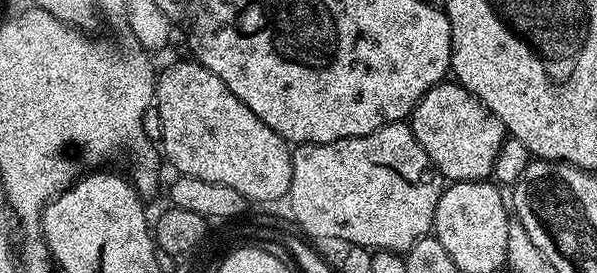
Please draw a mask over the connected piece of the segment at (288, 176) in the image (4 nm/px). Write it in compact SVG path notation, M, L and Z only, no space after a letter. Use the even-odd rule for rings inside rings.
M197 61L174 63L156 75L156 111L162 126L162 151L175 167L178 175L200 177L200 181L212 181L216 185L228 185L236 189L251 204L265 205L277 199L285 199L290 193L292 181L292 151L286 140L281 139L216 73L212 73Z

